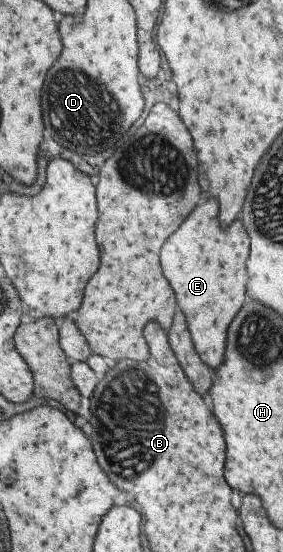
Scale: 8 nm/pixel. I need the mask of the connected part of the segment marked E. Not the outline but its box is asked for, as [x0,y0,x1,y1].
[160,197,248,372]

